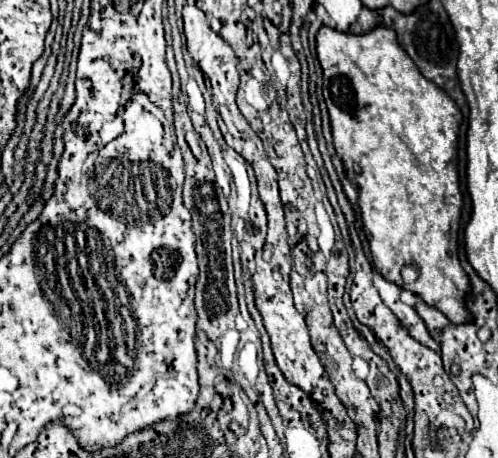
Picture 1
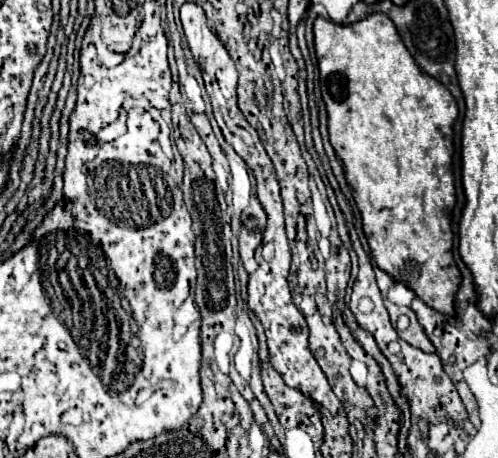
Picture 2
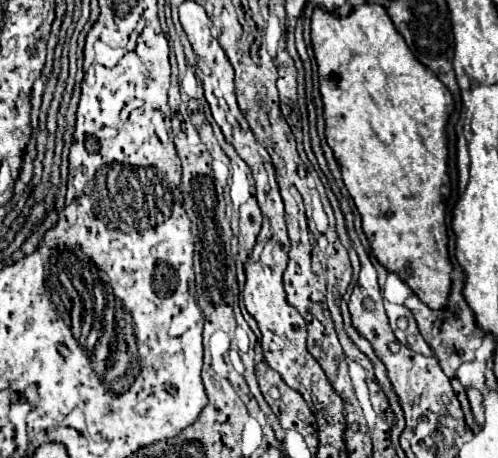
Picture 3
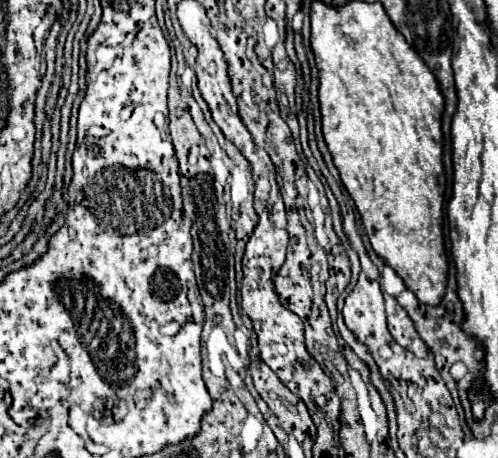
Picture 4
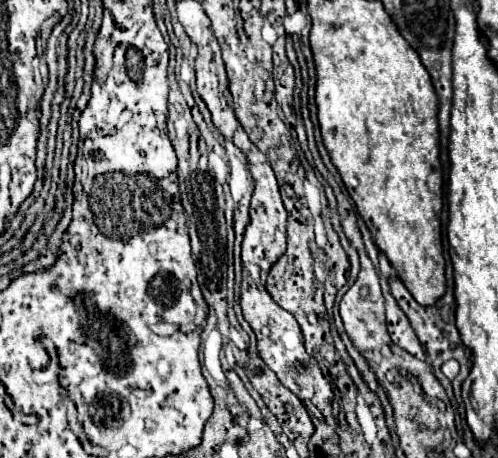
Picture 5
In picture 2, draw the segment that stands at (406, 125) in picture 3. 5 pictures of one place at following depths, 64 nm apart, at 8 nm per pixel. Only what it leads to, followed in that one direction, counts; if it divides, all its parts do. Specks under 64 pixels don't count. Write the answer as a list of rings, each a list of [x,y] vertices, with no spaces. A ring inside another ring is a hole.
[[[372,12],[366,18],[354,22],[354,24],[336,24],[332,20],[326,20],[322,16],[316,18],[314,22],[314,46],[316,46],[316,58],[318,58],[318,68],[320,68],[320,90],[322,98],[328,110],[328,134],[330,134],[330,144],[336,150],[336,156],[342,160],[344,166],[344,176],[346,182],[352,190],[352,196],[356,200],[356,206],[362,214],[362,228],[370,244],[370,256],[382,268],[388,272],[392,278],[404,282],[408,288],[416,292],[420,300],[424,300],[430,308],[442,312],[442,314],[454,314],[454,294],[460,284],[460,272],[452,256],[452,228],[450,228],[450,212],[456,204],[456,194],[454,194],[454,174],[452,174],[452,124],[458,118],[458,106],[454,96],[448,92],[446,86],[442,86],[436,78],[428,76],[422,72],[422,68],[414,62],[410,52],[404,48],[404,42],[400,40],[392,20],[384,16],[382,12]]]

